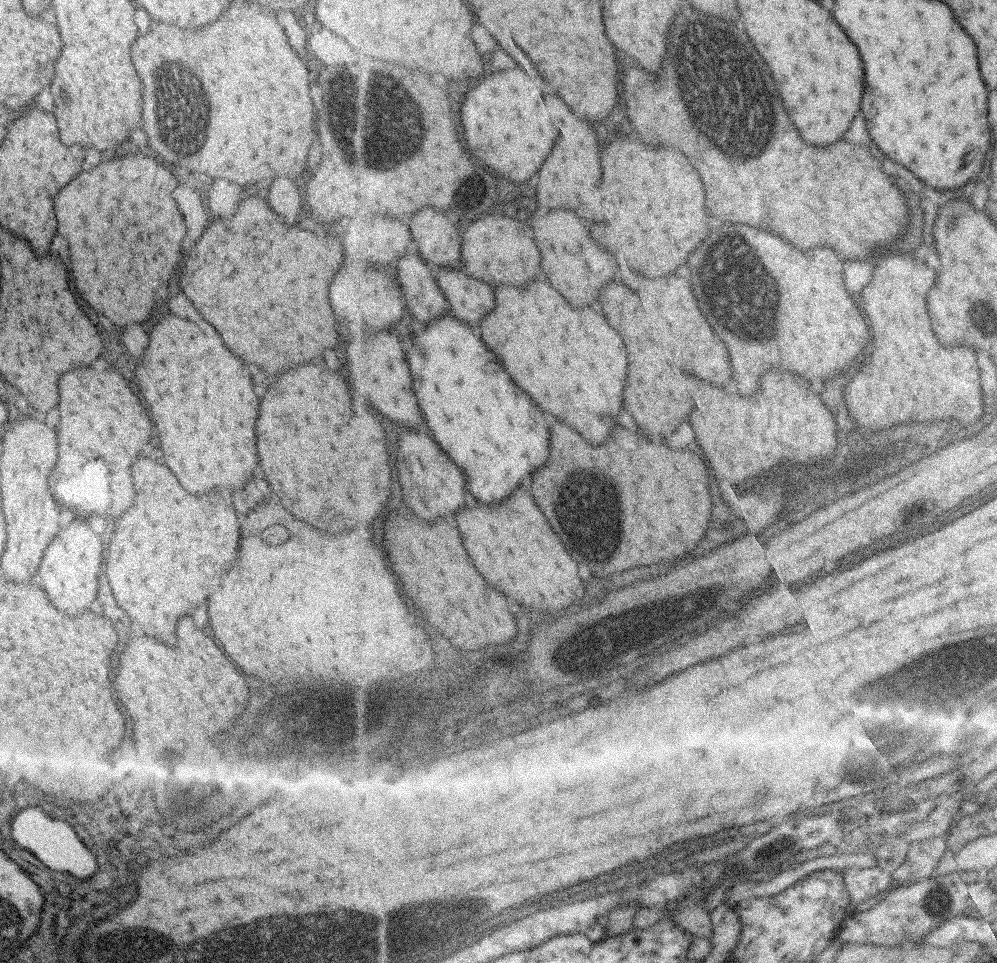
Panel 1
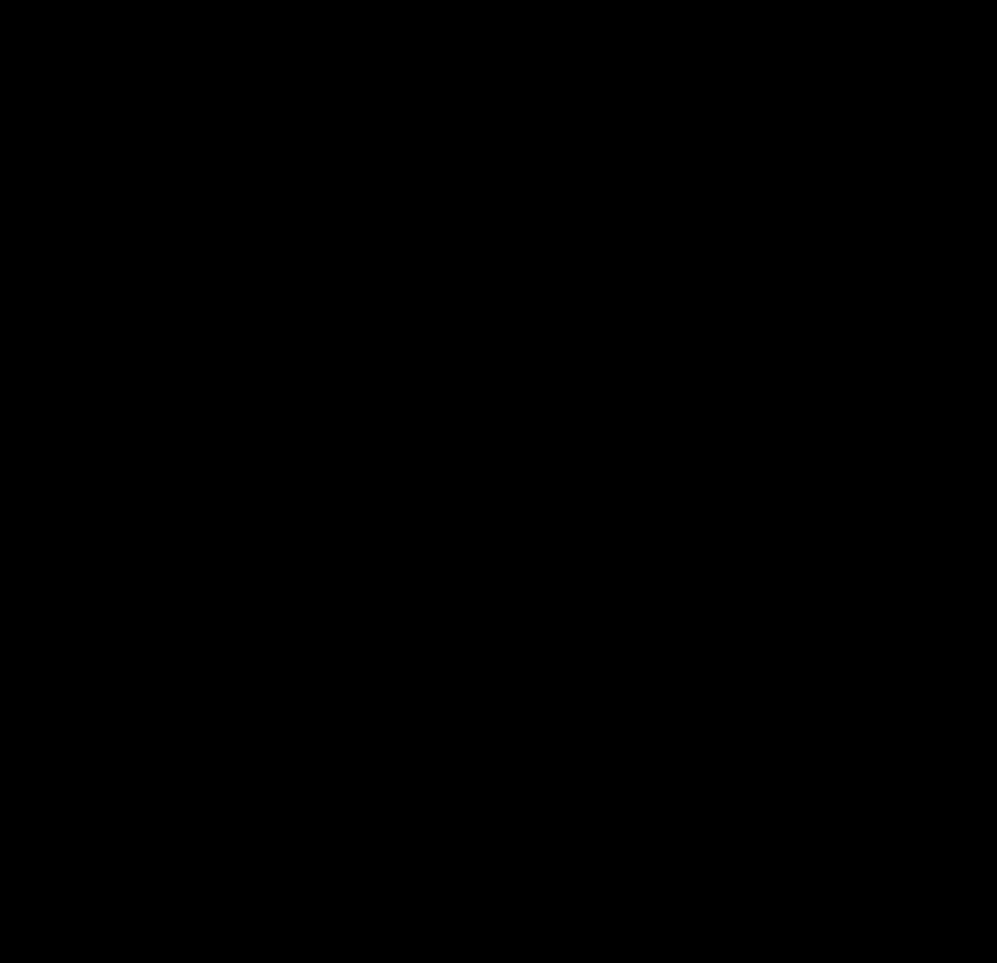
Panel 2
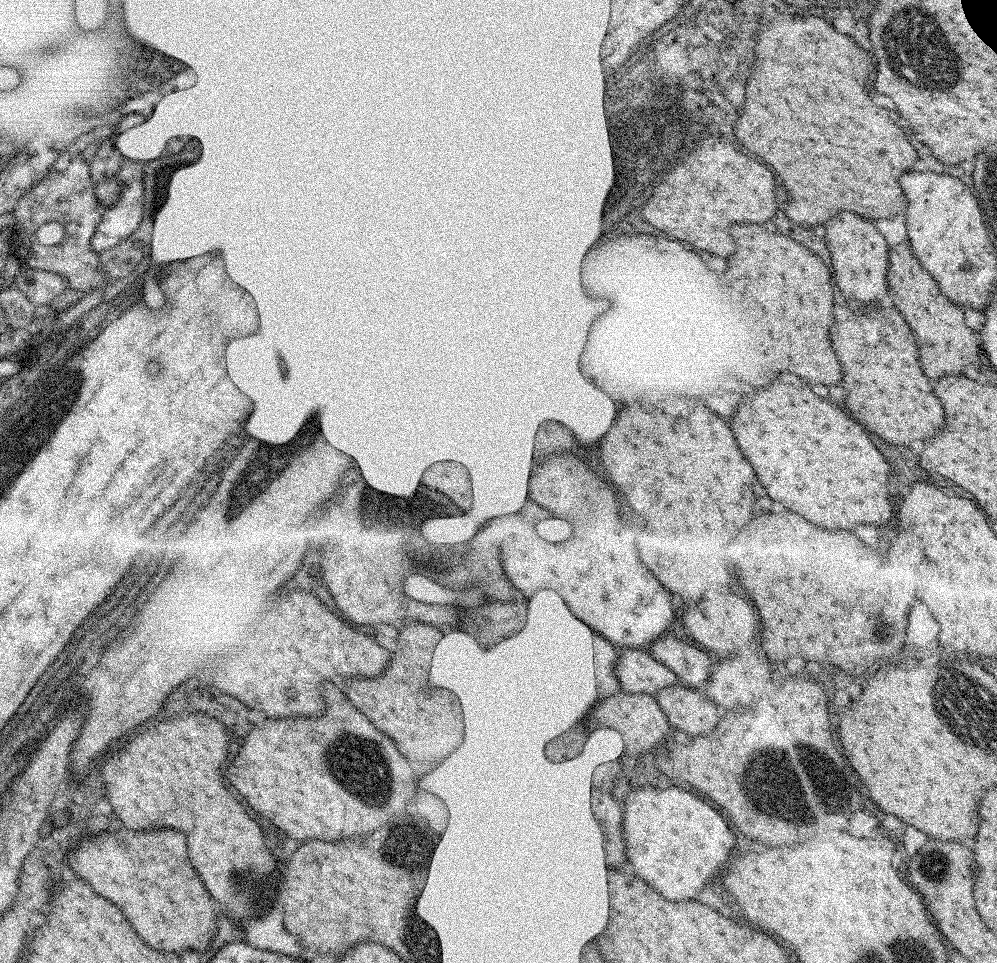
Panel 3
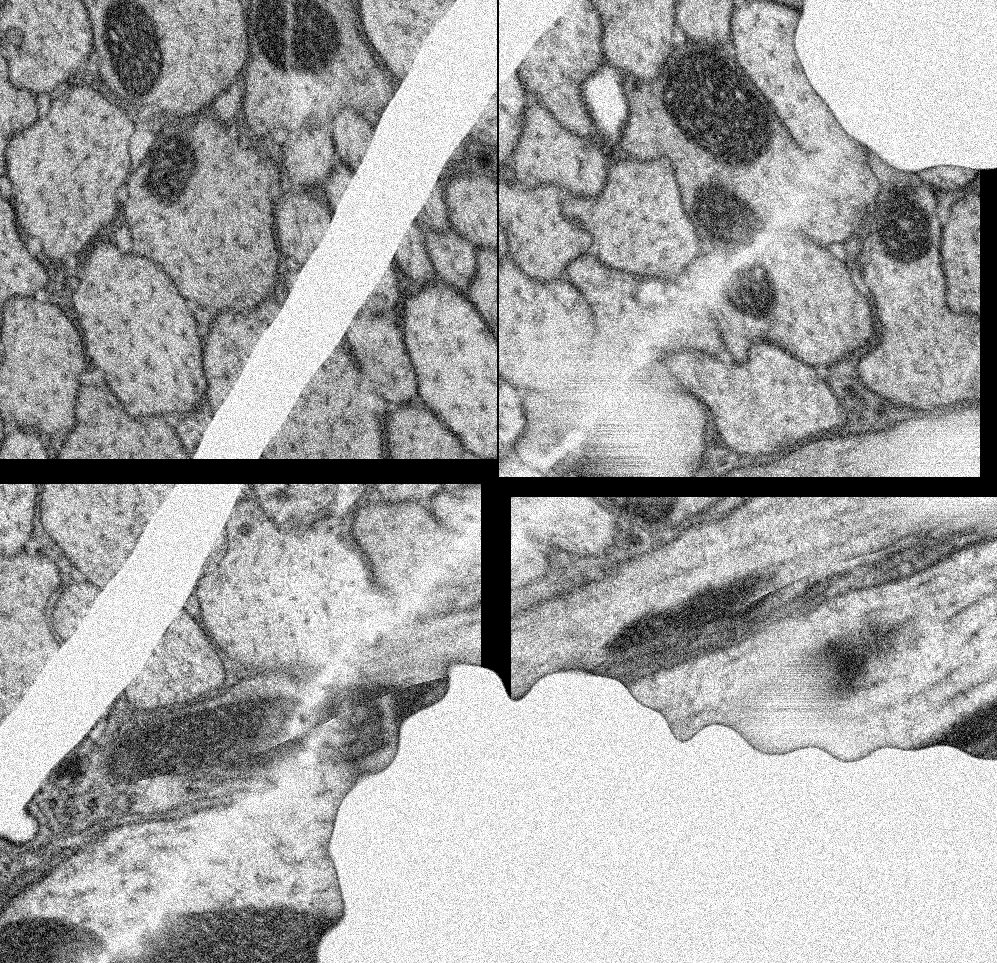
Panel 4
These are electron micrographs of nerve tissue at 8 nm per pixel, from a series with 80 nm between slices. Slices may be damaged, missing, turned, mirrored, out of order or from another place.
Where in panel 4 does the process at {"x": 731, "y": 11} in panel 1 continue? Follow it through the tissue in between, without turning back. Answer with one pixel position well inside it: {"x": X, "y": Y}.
{"x": 707, "y": 8}

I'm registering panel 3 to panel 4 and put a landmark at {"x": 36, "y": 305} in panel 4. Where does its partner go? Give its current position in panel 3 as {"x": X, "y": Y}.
{"x": 923, "y": 444}

